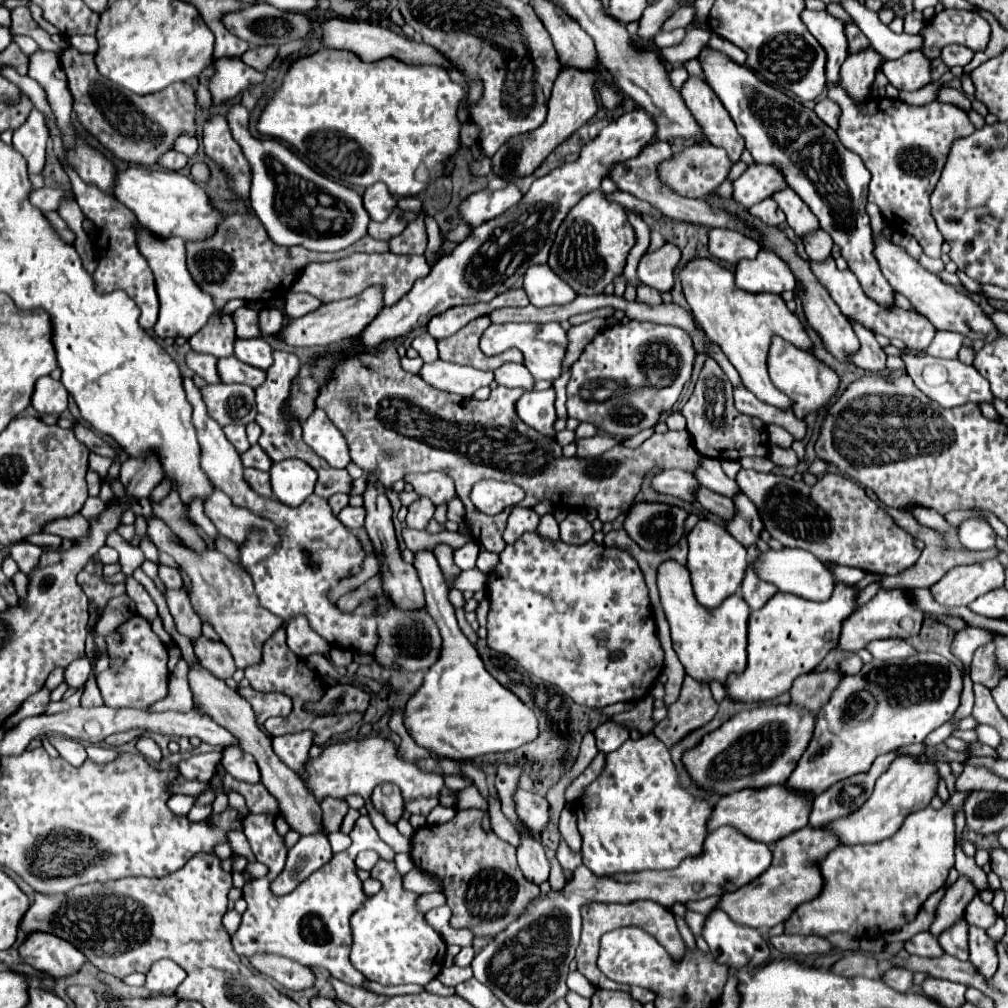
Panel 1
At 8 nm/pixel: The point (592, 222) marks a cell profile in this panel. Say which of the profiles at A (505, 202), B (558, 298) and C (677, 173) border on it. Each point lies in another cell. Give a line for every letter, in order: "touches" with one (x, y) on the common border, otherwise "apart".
A: apart
B: touches (561, 278)
C: apart

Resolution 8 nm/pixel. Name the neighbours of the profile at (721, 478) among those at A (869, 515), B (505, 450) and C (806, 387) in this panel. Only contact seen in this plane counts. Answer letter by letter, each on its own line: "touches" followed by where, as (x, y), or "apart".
A: touches (737, 485)
B: touches (698, 464)
C: apart

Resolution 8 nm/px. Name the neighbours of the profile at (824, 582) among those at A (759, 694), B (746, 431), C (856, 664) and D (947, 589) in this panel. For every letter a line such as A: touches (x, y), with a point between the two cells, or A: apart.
A: touches (806, 598)
B: apart
C: apart
D: apart

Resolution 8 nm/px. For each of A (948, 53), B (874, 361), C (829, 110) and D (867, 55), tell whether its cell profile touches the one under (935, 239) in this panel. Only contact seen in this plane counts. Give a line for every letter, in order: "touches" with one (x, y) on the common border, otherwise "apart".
A: apart
B: apart
C: touches (839, 108)
D: touches (853, 95)

